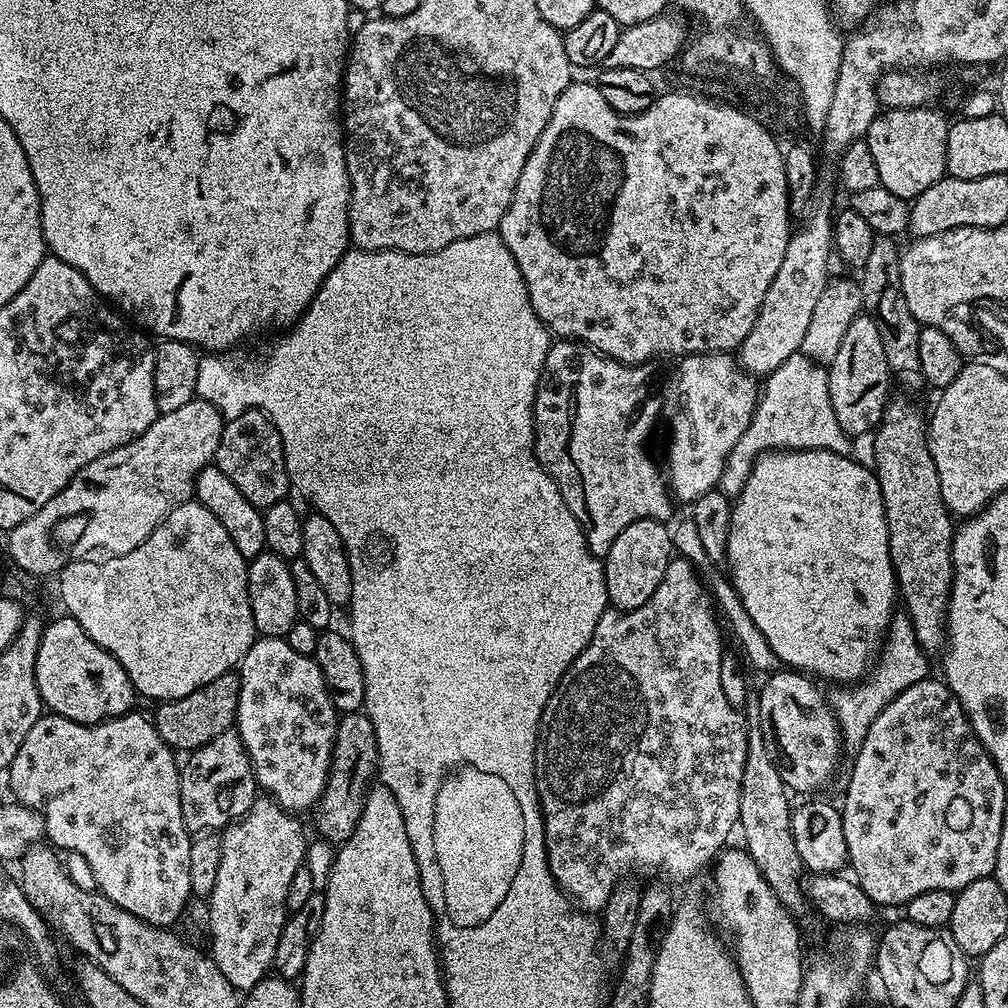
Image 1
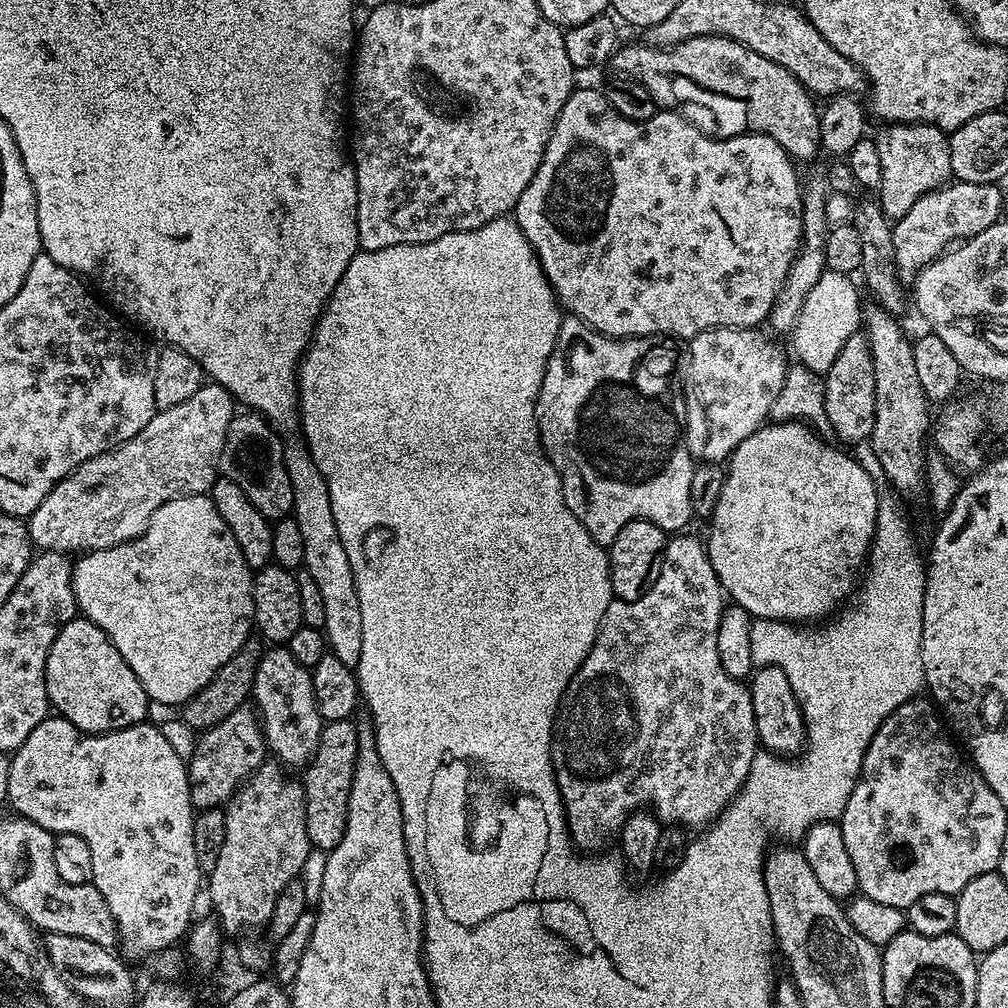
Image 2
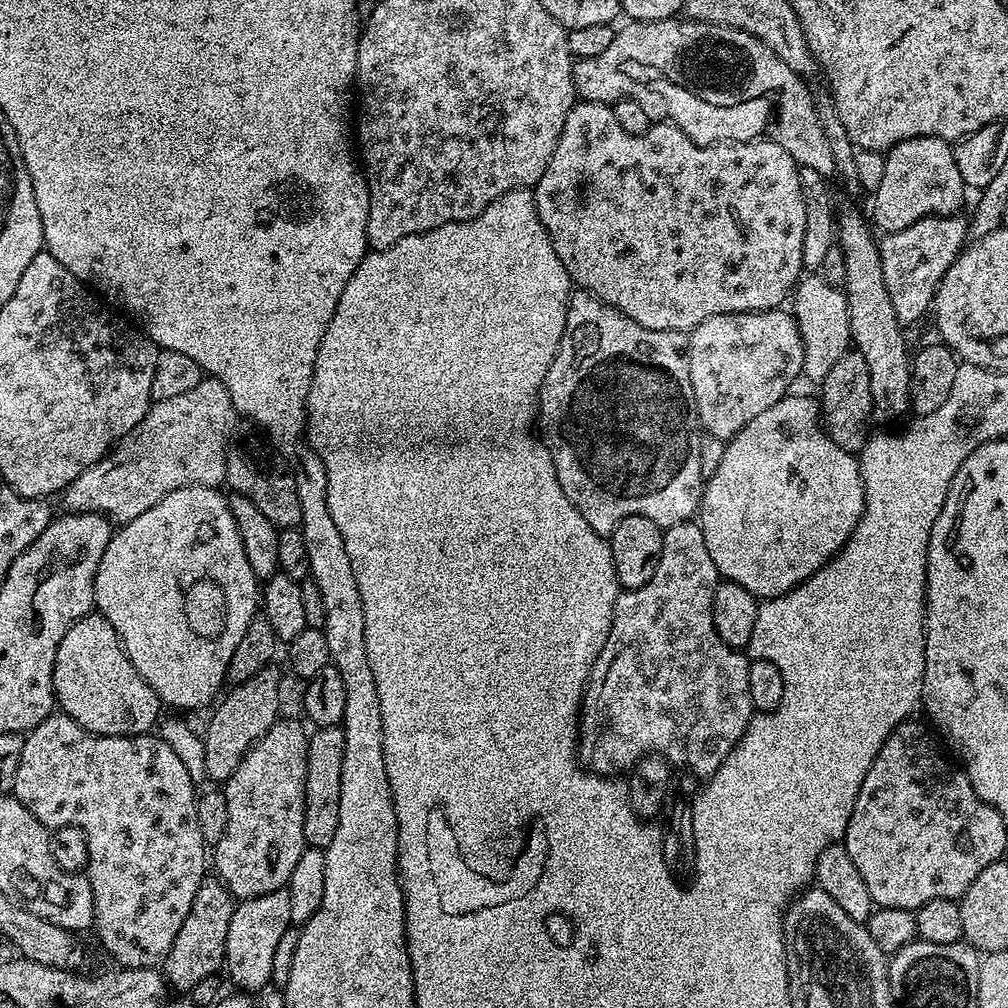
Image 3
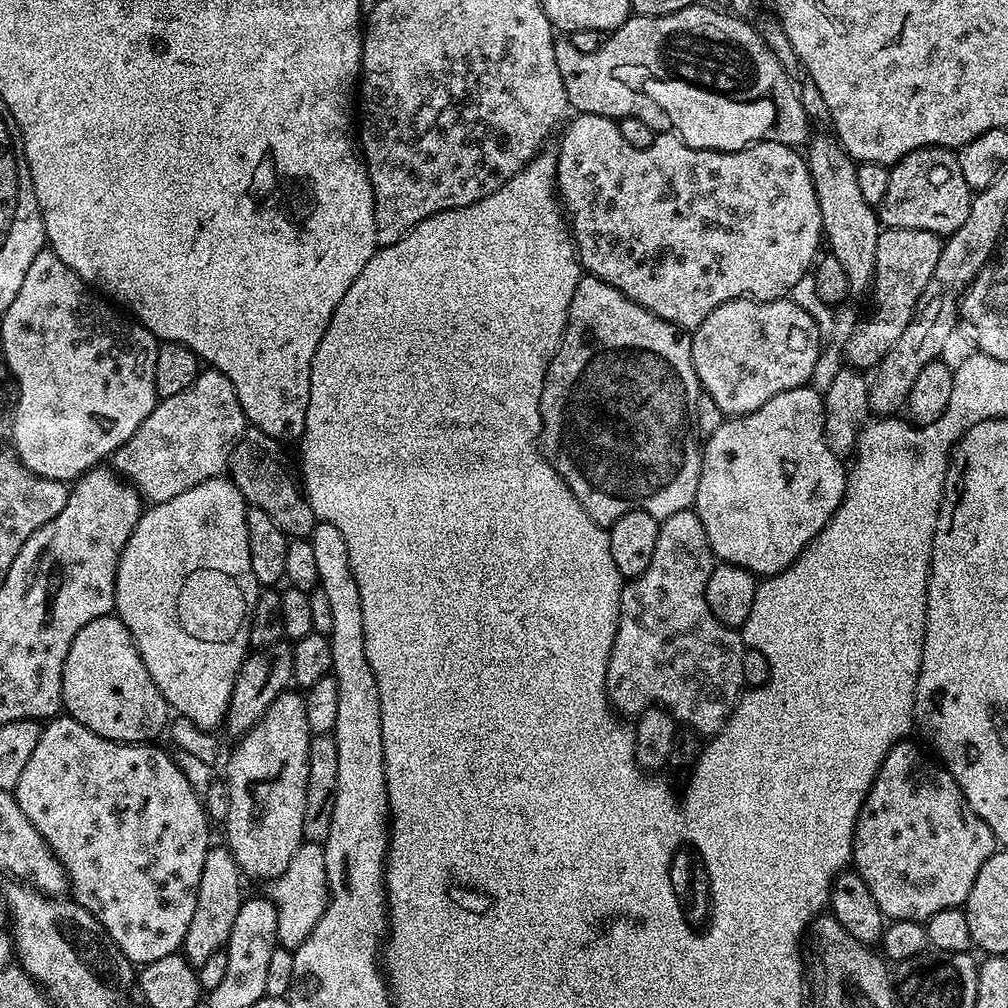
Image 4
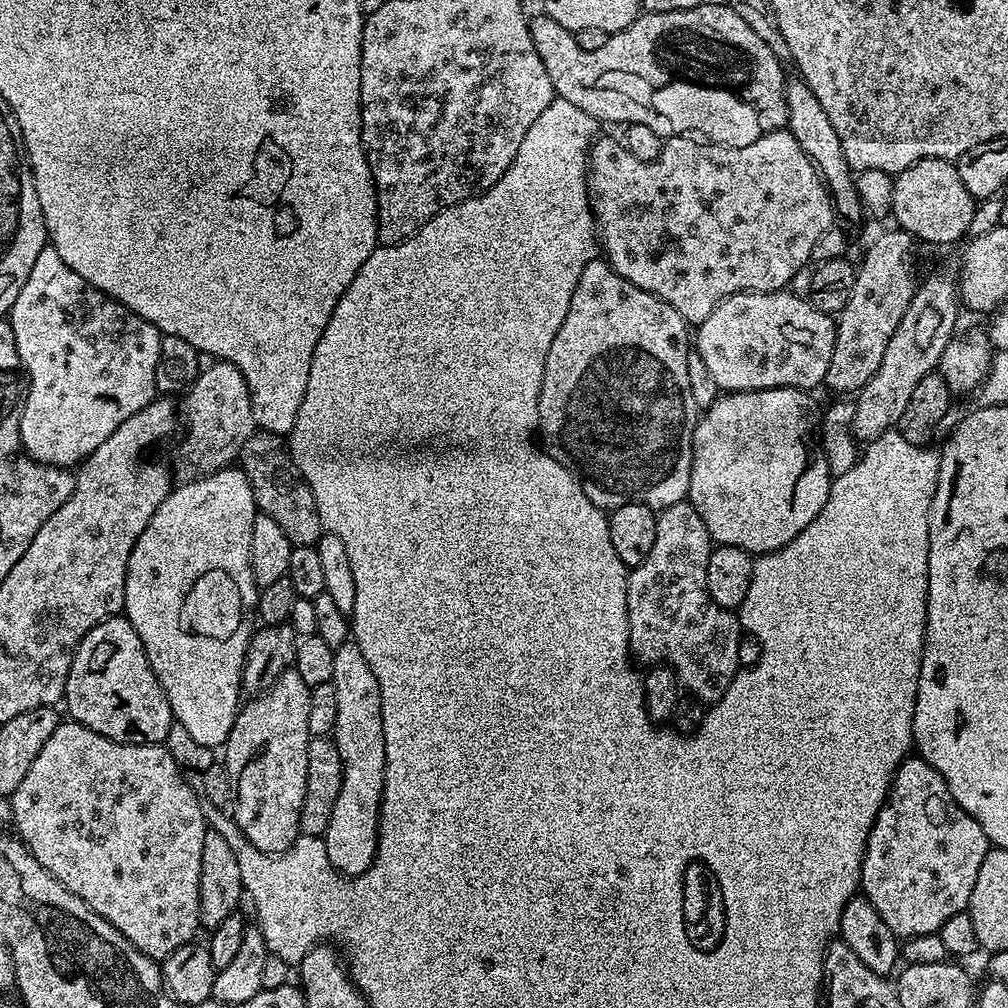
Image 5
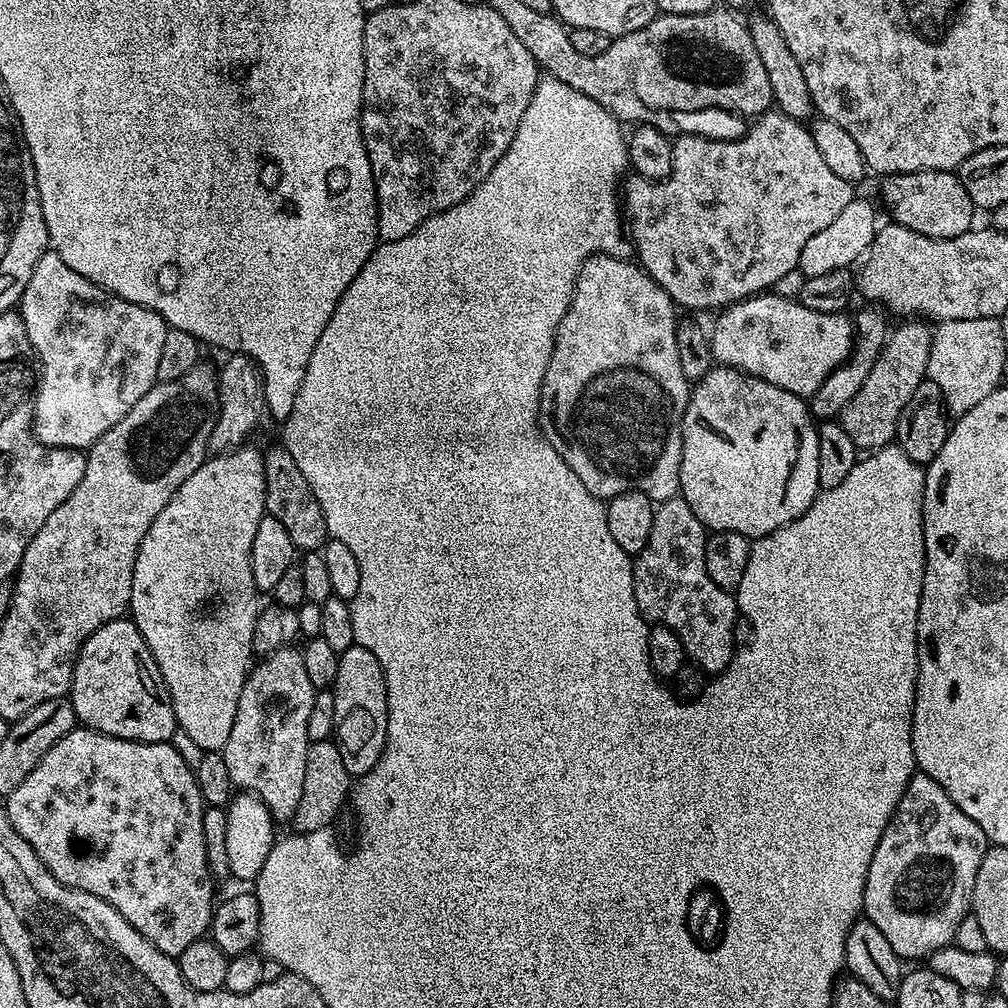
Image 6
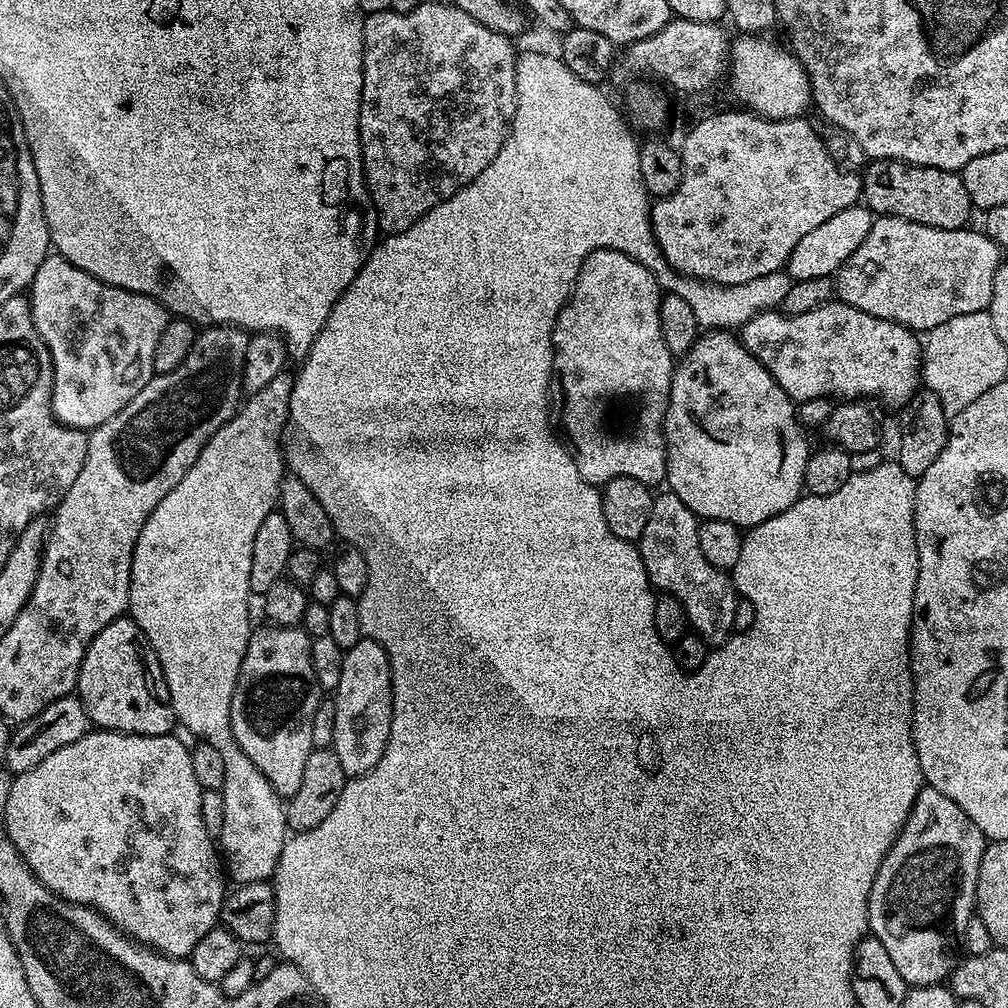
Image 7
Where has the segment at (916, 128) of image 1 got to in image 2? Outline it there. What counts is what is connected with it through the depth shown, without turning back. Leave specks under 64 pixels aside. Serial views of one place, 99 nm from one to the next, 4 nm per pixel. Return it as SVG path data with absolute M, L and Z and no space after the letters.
M889 124L881 127L881 132L874 136L878 146L878 159L882 162L882 182L878 189L878 201L881 210L889 221L895 222L922 198L922 194L933 192L936 188L942 188L949 183L952 176L950 166L950 146L948 136L941 128L935 128L933 124Z

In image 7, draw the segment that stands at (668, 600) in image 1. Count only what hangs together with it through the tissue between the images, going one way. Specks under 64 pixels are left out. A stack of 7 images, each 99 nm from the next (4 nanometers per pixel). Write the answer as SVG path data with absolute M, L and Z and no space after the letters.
M664 490L661 496L659 493L653 499L650 518L646 522L646 530L642 530L638 547L648 581L651 582L653 589L678 598L678 602L684 608L691 631L698 633L709 646L719 646L726 643L729 636L733 635L734 610L738 593L732 583L731 575L725 569L710 566L710 562L702 558L702 550L698 546L699 529L700 520L686 506L686 502L682 502L682 498L675 496L672 491Z

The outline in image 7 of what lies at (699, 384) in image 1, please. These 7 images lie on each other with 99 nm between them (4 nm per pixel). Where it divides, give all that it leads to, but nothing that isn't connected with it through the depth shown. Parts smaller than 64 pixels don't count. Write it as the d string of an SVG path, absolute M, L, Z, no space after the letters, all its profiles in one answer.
M829 302L818 310L810 310L810 314L793 316L783 310L760 312L739 329L738 335L746 350L758 357L762 366L766 366L766 370L770 370L776 384L786 390L793 402L826 396L839 398L844 402L871 398L873 401L881 400L884 404L903 406L911 396L916 395L922 384L921 337L898 322L874 318L849 304Z

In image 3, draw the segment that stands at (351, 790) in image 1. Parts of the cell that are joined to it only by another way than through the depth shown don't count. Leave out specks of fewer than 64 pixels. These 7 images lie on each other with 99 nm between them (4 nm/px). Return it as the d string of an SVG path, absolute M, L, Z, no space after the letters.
M339 724L316 728L308 737L306 794L304 795L304 842L309 848L328 848L338 830L338 798L342 798L342 758L346 734Z

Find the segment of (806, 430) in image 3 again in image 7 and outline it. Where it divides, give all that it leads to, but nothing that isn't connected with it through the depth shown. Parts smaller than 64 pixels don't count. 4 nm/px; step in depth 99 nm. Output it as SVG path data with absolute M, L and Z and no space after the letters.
M728 330L705 331L694 342L692 349L675 365L668 409L664 419L664 442L668 445L668 461L664 475L670 491L678 498L682 498L682 502L686 502L686 506L700 520L721 520L735 524L741 530L749 530L790 508L804 492L806 462L810 455L808 440L804 435L806 435L806 429L800 423L797 405L788 397L786 390L782 390L782 386L776 384L770 370L766 370L766 366L762 366L760 359L754 354L750 354L750 350L746 350L739 335Z

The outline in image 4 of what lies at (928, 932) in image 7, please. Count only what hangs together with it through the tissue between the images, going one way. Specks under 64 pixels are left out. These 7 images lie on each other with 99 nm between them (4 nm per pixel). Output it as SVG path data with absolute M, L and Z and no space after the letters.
M905 738L889 750L866 794L866 802L862 802L862 810L858 814L854 826L851 867L860 875L862 882L866 882L866 886L870 886L870 894L874 894L874 902L878 902L878 906L884 911L884 915L889 921L919 920L926 922L934 914L938 914L938 910L950 910L963 905L970 894L970 886L974 886L974 878L978 878L978 870L982 870L982 862L986 862L986 858L990 858L992 853L997 851L998 845L990 826L986 826L986 822L982 822L982 818L978 818L978 814L974 814L974 810L970 810L958 782L954 782L954 778L948 773L948 769L944 767L943 763L937 762L931 755L928 757L918 745L911 744L910 741L911 739Z

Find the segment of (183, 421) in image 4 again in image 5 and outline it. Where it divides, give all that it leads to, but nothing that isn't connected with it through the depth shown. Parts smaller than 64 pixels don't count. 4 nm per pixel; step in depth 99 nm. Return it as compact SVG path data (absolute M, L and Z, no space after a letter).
M216 360L215 362L209 363L212 364L203 369L200 373L200 377L192 383L192 387L188 389L186 395L182 400L182 416L188 419L188 437L185 438L184 441L180 444L180 468L178 464L178 472L184 475L184 478L199 478L201 476L208 476L212 472L217 472L219 468L227 468L229 465L233 463L239 457L240 451L242 450L242 446L246 442L246 438L250 438L253 432L257 431L256 427L256 419L254 418L254 410L252 409L252 392L248 388L248 383L246 382L246 378L243 374L238 370L238 366L234 366L233 364L228 364L225 360Z

